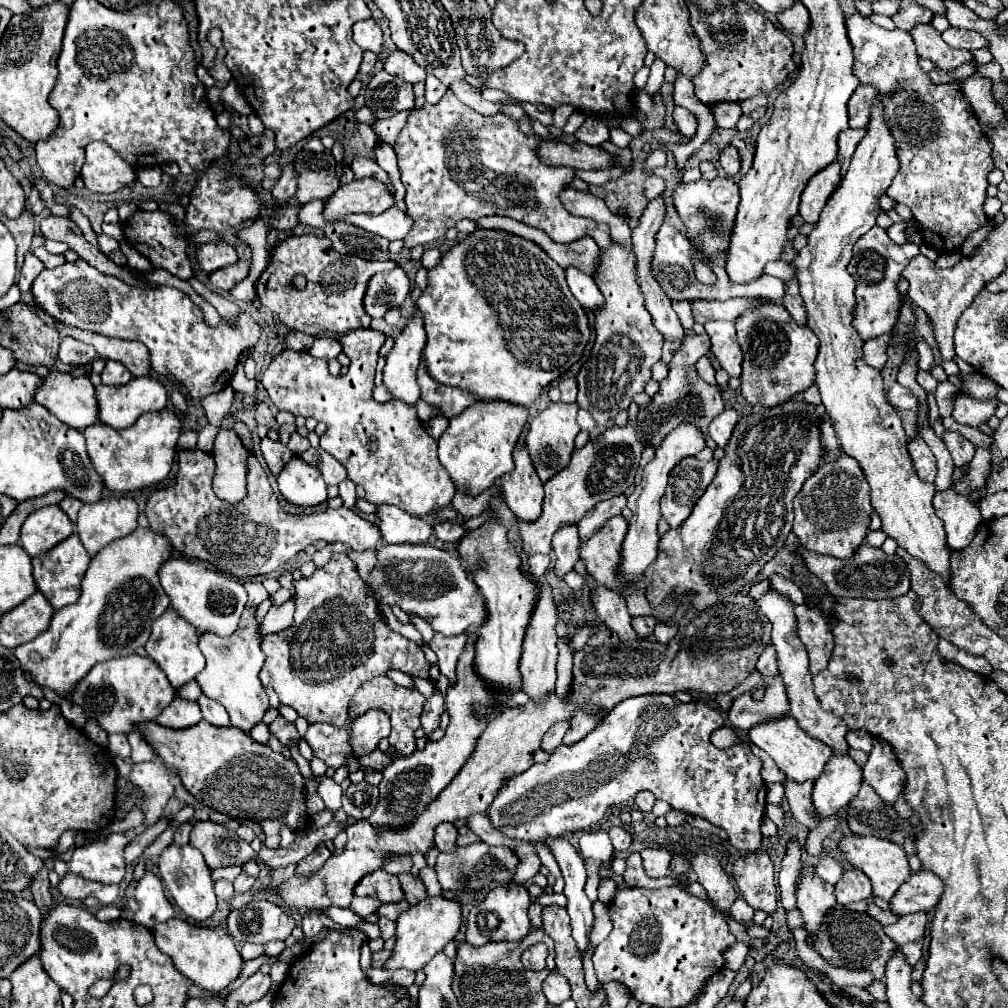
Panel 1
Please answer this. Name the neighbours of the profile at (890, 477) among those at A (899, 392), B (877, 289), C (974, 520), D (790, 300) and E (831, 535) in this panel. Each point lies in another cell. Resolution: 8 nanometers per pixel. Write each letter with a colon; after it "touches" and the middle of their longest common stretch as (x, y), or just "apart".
A: touches (890, 402)
B: touches (855, 284)
C: touches (941, 521)
D: touches (803, 300)
E: touches (863, 475)

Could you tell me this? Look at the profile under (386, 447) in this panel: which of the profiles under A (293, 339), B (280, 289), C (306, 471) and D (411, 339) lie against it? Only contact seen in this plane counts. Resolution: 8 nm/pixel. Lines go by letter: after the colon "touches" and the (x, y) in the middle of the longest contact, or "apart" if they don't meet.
A: touches (297, 350)
B: touches (357, 328)
C: apart
D: touches (404, 401)

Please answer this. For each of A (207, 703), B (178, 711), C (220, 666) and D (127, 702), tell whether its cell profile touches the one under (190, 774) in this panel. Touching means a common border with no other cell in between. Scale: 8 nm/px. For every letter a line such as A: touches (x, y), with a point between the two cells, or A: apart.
A: touches (215, 725)
B: touches (177, 729)
C: touches (239, 728)
D: touches (143, 721)

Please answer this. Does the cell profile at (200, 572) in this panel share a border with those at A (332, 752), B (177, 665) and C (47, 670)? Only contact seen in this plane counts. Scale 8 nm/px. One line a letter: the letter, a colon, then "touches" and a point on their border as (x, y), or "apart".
A: apart
B: touches (185, 619)
C: touches (161, 584)

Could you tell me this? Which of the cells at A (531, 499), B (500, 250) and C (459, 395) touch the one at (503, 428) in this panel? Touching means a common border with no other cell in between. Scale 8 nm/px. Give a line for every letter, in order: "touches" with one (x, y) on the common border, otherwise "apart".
A: touches (512, 467)
B: touches (504, 400)
C: touches (464, 409)

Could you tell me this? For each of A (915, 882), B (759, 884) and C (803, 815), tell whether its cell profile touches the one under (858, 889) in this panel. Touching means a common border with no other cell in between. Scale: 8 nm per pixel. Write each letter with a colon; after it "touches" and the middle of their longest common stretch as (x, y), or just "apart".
A: apart
B: apart
C: apart

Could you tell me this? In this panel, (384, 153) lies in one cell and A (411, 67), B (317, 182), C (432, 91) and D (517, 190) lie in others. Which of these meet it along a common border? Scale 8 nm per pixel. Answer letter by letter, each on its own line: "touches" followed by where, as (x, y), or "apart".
A: apart
B: apart
C: apart
D: touches (401, 178)

